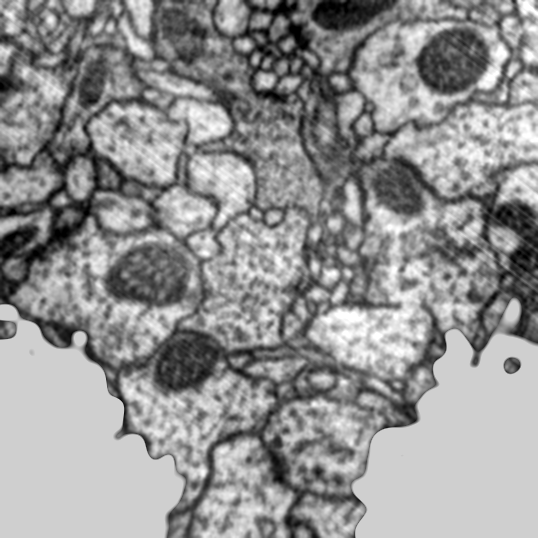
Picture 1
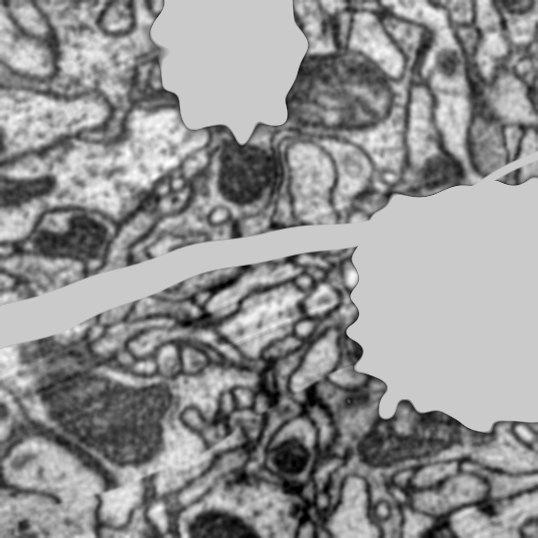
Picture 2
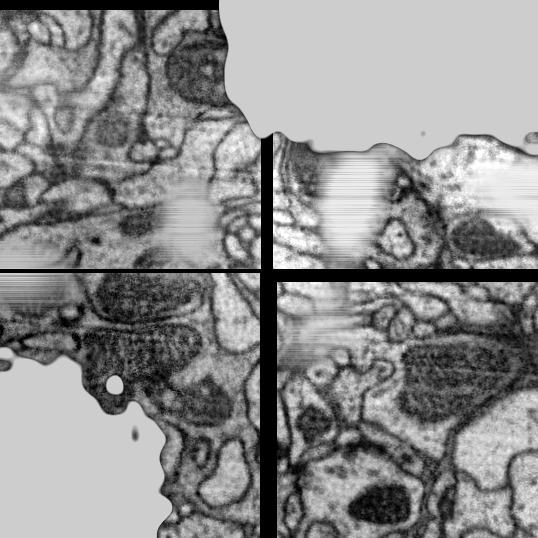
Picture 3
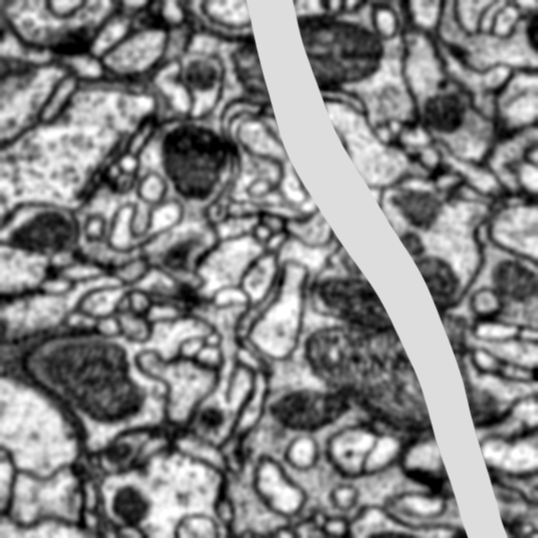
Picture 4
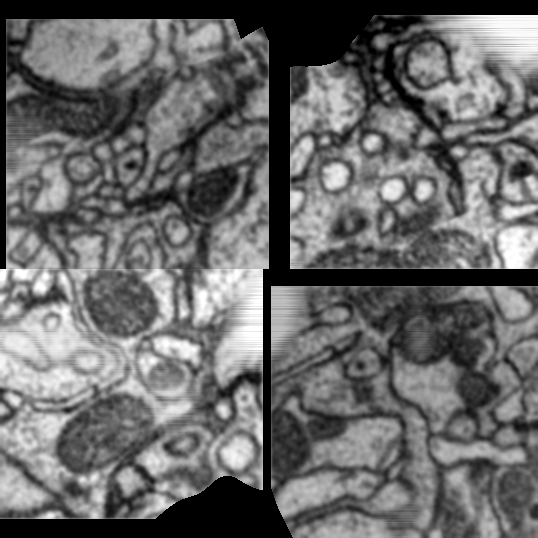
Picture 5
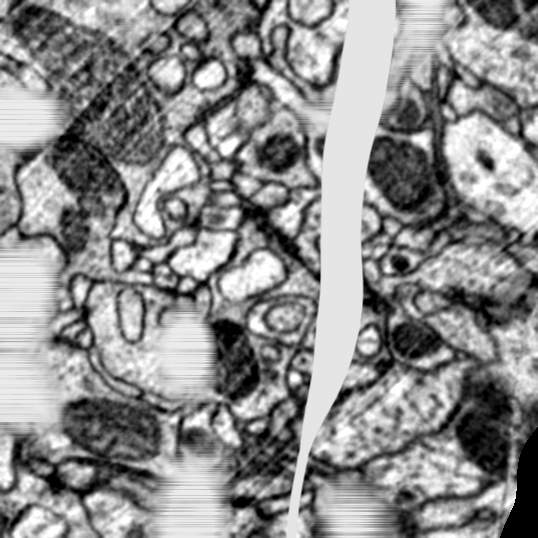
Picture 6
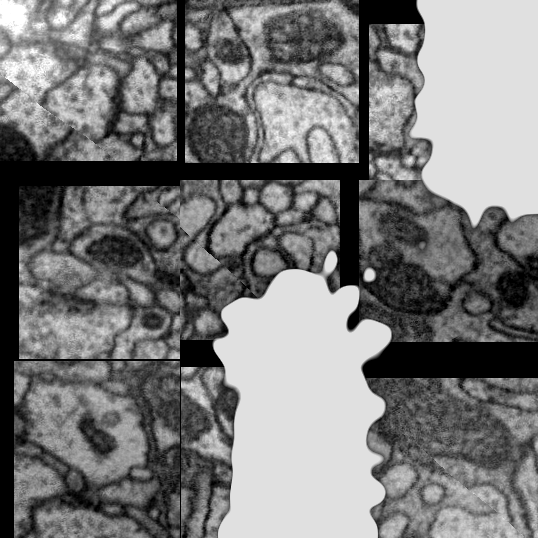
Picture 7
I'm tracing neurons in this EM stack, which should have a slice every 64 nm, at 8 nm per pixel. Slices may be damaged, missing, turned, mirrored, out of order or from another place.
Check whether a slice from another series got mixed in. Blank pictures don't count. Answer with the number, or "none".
1

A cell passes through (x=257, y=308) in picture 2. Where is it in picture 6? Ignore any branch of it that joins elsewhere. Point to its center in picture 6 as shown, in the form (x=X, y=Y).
(x=209, y=248)

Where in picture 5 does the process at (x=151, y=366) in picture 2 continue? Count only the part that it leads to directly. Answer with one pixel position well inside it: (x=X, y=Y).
(x=102, y=151)

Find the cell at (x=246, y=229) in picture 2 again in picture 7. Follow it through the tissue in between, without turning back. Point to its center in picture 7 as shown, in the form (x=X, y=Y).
(x=230, y=189)

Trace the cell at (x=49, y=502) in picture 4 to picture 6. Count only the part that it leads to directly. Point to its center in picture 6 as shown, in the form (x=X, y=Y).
(x=460, y=97)

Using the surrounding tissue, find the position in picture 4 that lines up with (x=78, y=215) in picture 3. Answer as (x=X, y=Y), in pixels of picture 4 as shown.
(x=471, y=198)

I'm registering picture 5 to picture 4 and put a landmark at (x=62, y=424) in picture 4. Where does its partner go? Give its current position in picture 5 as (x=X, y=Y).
(x=55, y=69)

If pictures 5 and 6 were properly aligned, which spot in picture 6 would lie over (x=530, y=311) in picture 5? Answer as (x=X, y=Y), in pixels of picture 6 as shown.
(x=158, y=236)

